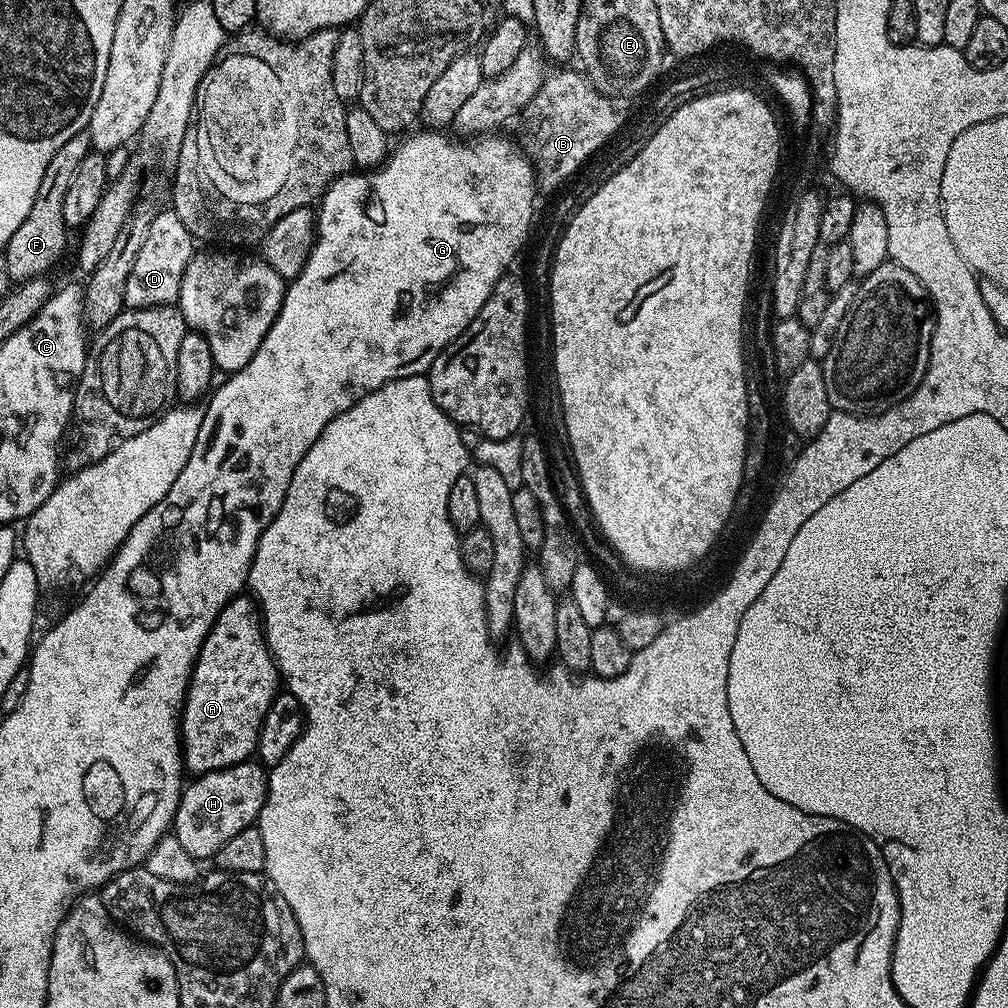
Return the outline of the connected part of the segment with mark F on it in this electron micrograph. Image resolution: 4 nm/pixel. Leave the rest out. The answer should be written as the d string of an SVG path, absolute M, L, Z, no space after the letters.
M83 131L74 134L74 138L65 142L54 158L50 158L50 166L46 166L46 174L42 174L42 186L38 186L38 194L34 194L34 206L30 206L30 214L26 214L26 222L14 230L7 248L2 252L12 281L43 277L63 258L70 230L62 218L62 198L66 198L66 190L70 190L70 181L74 178L74 170L78 170L78 162L82 162L82 158L86 158L91 151L92 140L87 131Z

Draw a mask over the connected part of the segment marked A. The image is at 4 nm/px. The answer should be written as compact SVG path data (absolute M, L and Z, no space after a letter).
M247 595L234 596L224 605L207 647L200 647L192 678L188 681L188 697L184 700L180 718L180 738L184 767L192 774L217 772L220 768L245 763L255 753L260 727L278 693L278 669L264 640L262 612L257 601Z

